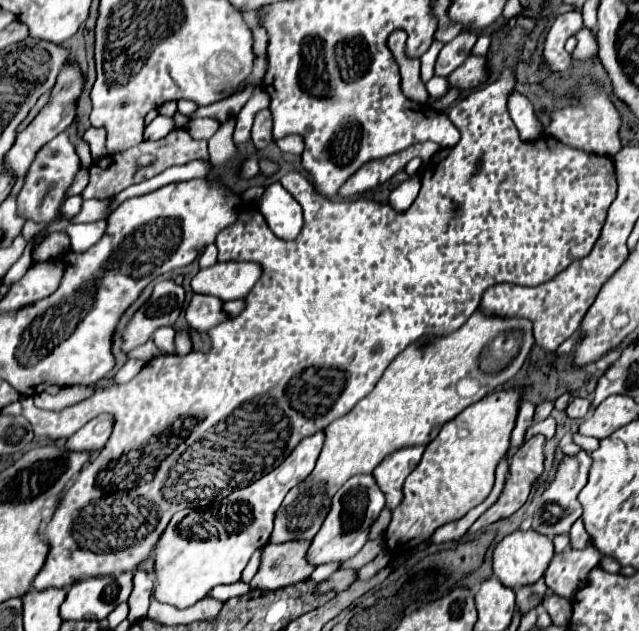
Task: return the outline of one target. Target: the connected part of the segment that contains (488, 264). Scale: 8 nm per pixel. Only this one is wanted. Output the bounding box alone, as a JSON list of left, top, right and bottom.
[19,71,617,591]

